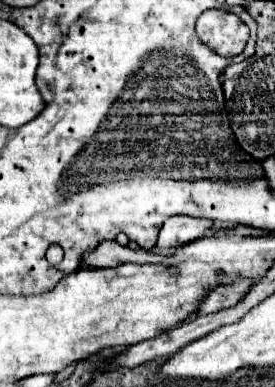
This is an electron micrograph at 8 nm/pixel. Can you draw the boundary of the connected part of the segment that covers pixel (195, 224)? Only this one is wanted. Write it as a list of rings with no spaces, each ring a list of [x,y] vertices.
[[[169,217],[159,233],[157,245],[151,249],[155,253],[173,253],[177,247],[203,237],[215,223],[209,219],[195,219],[195,217]]]

